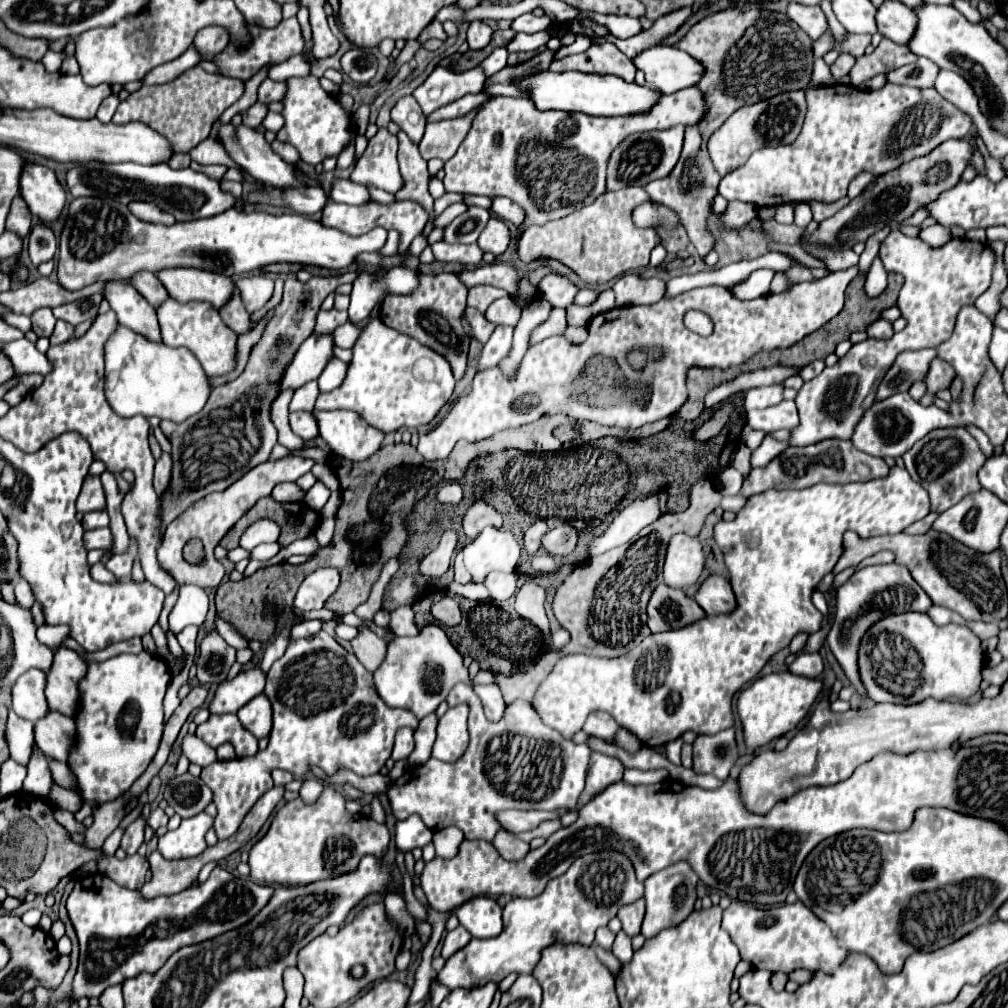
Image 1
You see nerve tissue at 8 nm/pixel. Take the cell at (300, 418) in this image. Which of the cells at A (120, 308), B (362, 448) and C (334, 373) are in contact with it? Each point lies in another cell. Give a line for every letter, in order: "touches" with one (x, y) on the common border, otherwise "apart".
A: apart
B: touches (315, 421)
C: apart

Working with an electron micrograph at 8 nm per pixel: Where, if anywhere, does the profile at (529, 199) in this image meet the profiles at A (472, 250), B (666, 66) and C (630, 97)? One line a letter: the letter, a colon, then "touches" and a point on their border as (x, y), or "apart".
A: apart
B: touches (677, 90)
C: touches (588, 113)

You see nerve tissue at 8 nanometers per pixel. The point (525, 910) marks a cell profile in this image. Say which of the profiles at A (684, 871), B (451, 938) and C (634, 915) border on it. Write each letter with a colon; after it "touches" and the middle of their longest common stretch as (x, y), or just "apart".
A: touches (642, 889)
B: touches (459, 949)
C: touches (628, 903)

